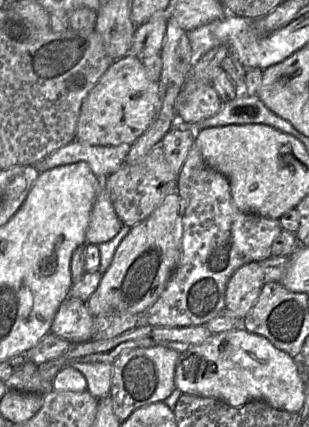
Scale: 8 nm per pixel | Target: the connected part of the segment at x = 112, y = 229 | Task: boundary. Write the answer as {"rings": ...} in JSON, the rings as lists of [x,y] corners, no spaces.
{"rings":[[[98,177],[98,179],[98,193],[92,207],[89,225],[86,230],[86,242],[95,245],[111,240],[119,233],[123,225],[107,193],[107,177]]]}

